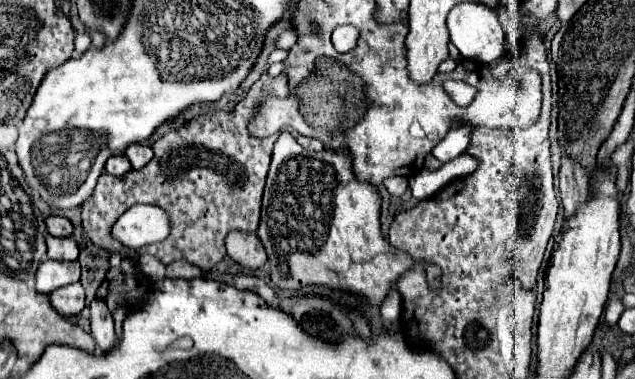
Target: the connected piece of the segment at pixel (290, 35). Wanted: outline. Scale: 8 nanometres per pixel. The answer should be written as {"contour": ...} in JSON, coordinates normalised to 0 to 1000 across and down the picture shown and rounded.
{"contour":[[[450,79],[438,95],[435,106],[435,127],[454,132],[468,111],[468,100],[465,79]]]}

